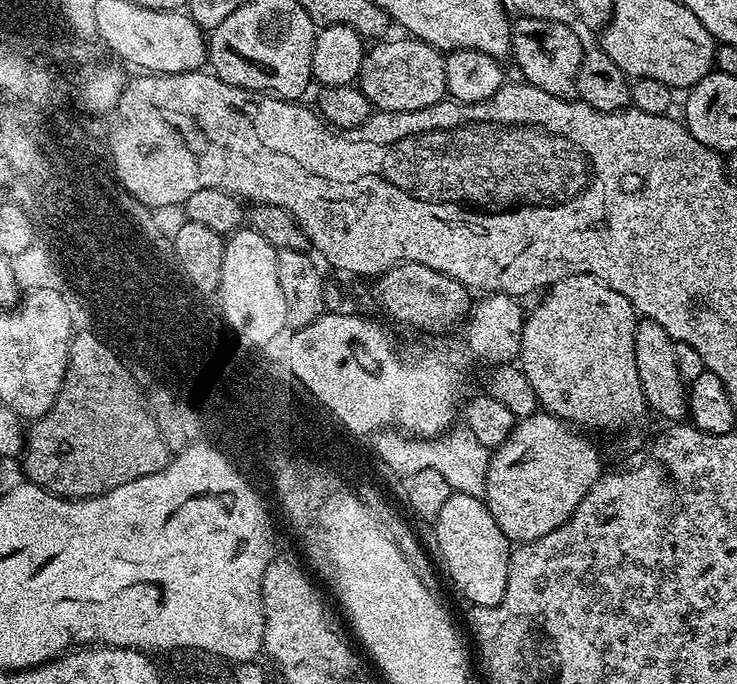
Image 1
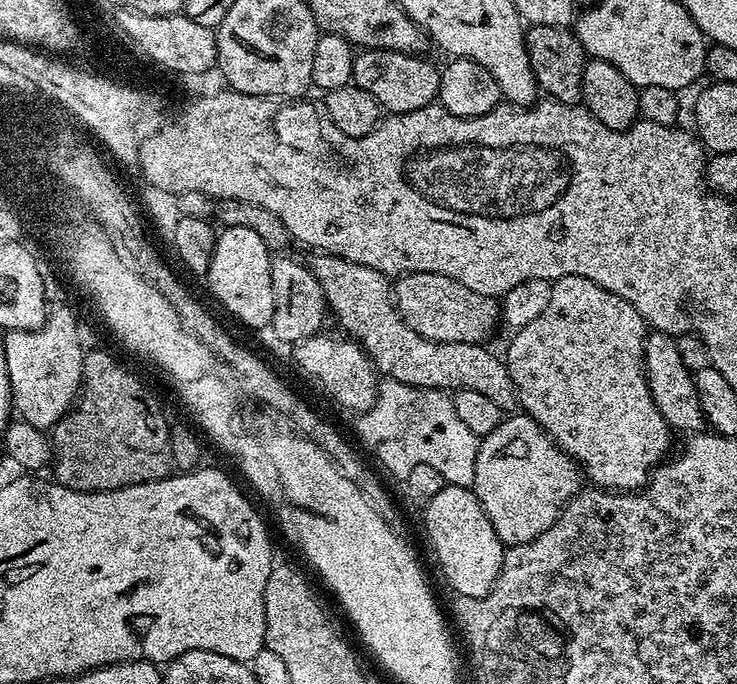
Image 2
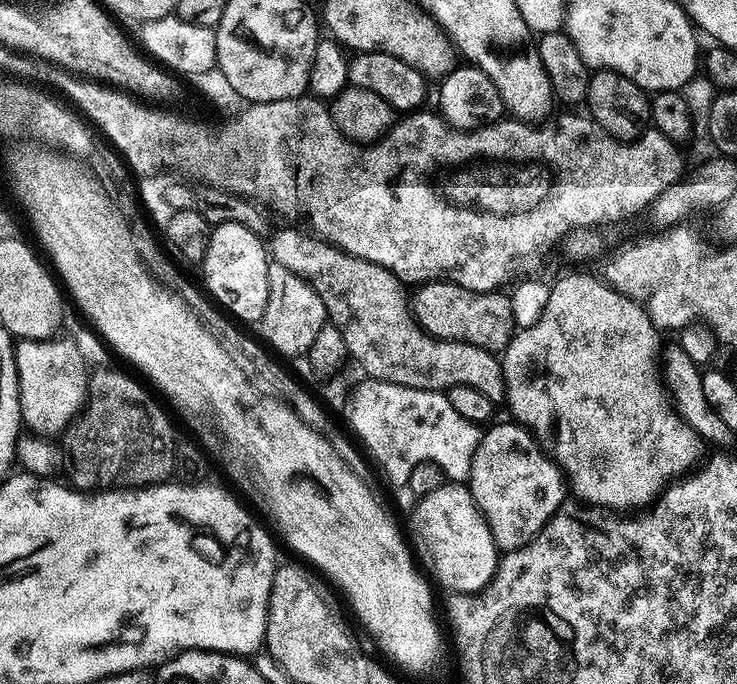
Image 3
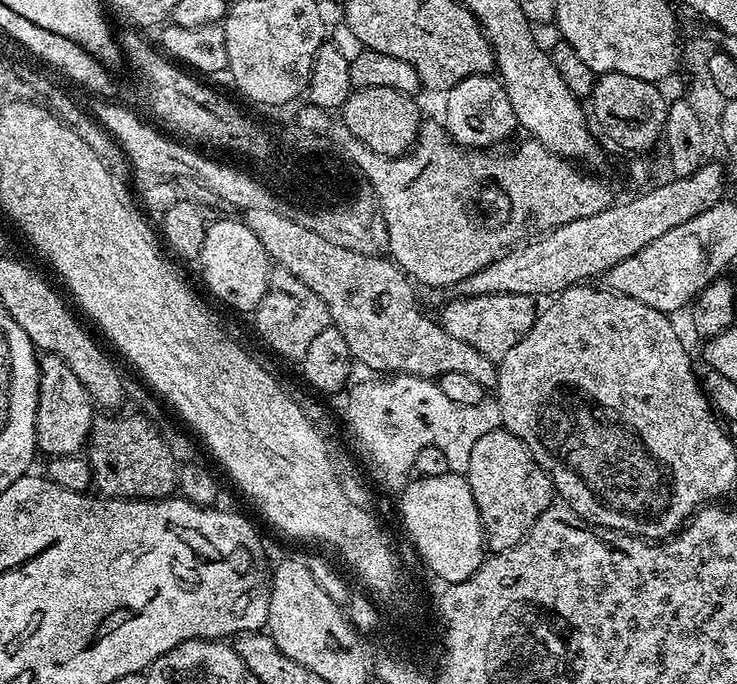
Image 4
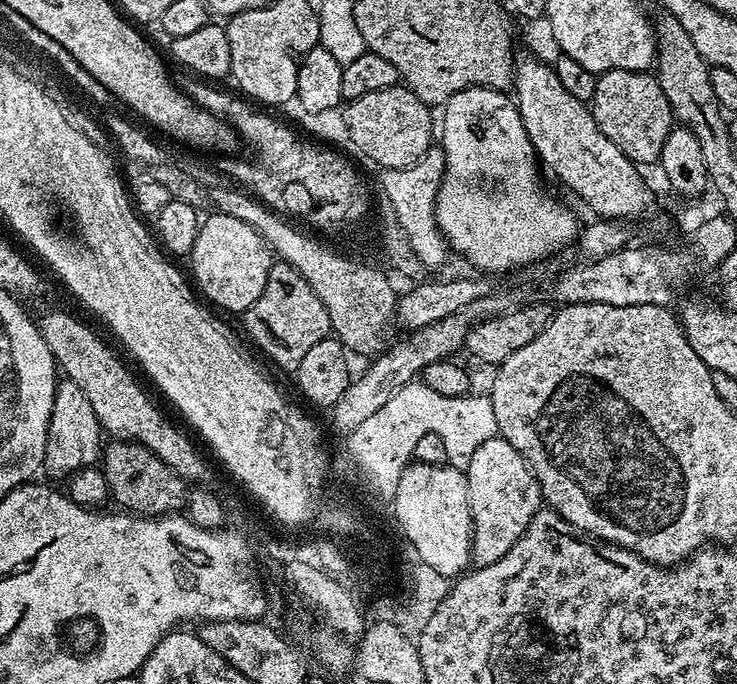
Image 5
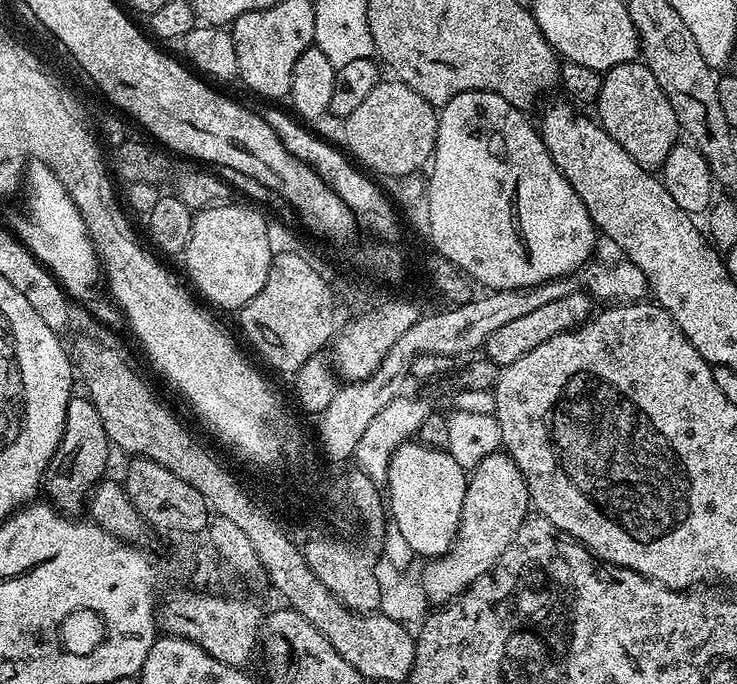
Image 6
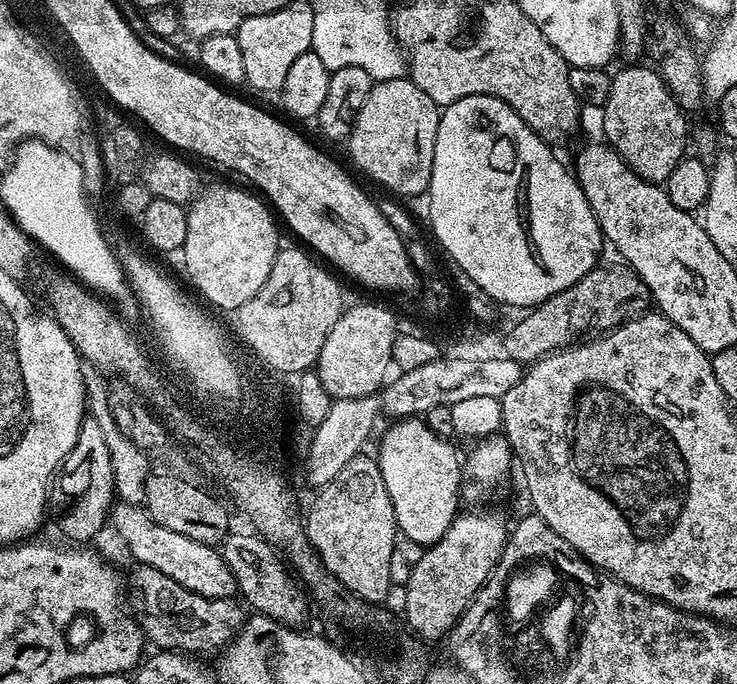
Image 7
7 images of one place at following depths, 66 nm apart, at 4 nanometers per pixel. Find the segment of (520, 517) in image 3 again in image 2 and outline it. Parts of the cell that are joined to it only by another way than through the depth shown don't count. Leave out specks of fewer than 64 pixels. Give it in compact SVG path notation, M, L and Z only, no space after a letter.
M516 414L505 415L498 427L490 430L490 434L480 440L478 458L474 462L474 482L471 486L482 510L486 510L486 518L490 518L490 526L494 526L494 534L498 534L498 538L506 546L525 544L538 538L538 534L550 530L550 526L554 526L554 522L568 507L568 501L576 495L582 484L576 461L554 443L538 422L523 414L512 415Z

